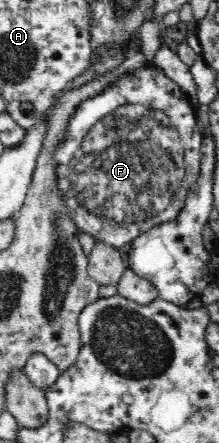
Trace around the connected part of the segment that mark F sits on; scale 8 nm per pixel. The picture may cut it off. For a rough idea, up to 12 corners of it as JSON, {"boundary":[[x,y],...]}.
{"boundary":[[153,65],[54,146],[71,222],[119,250],[201,175],[185,92]]}

